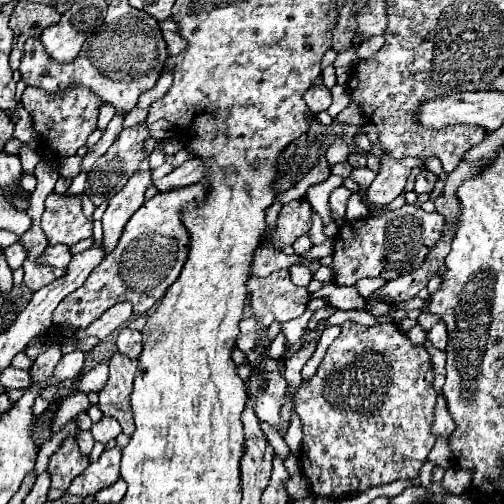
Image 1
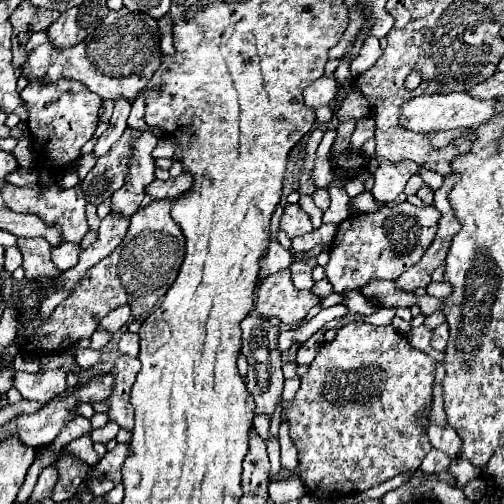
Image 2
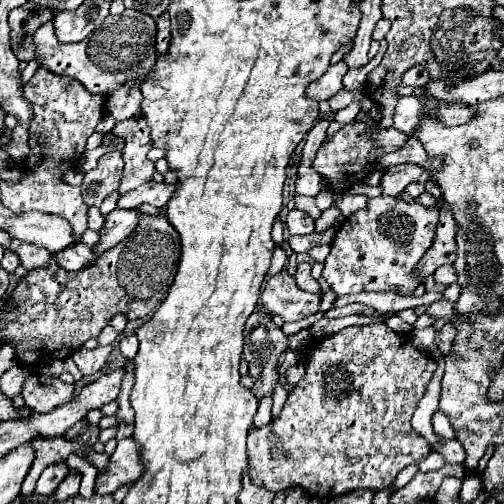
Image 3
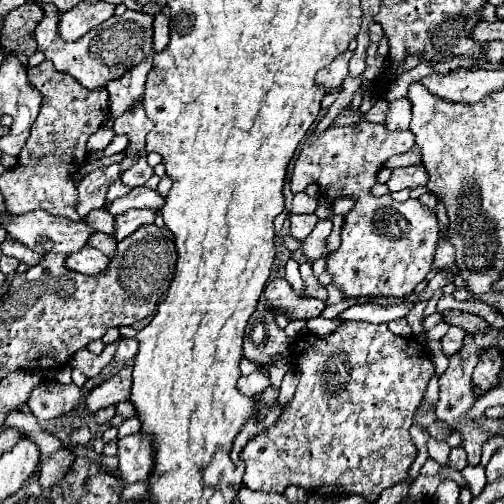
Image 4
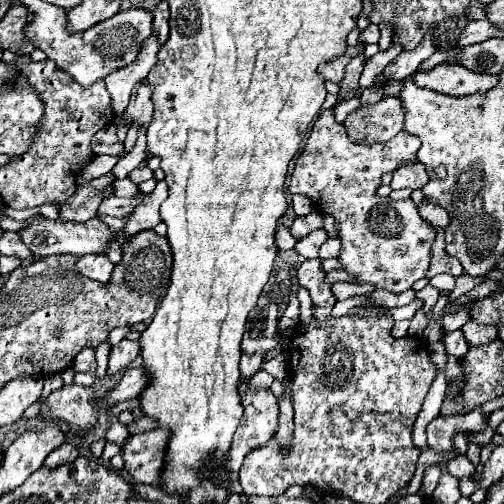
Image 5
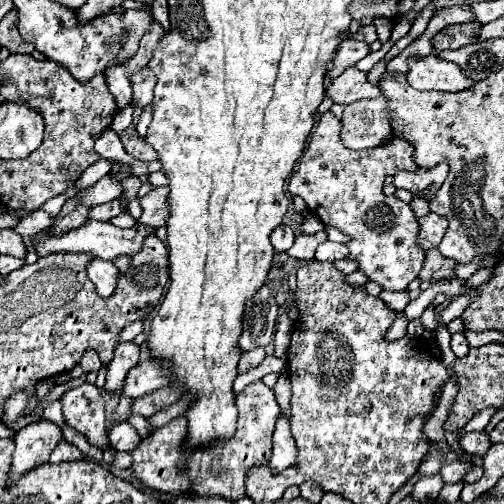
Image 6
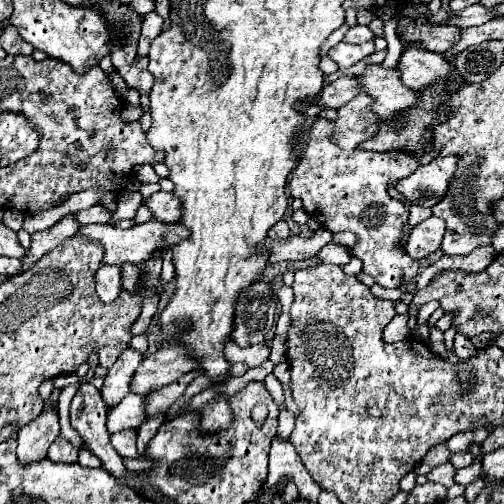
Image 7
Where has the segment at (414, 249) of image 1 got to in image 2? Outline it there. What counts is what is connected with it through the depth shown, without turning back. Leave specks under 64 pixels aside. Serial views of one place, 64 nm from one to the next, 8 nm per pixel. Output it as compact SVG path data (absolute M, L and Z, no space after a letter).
M408 202L386 206L374 214L358 214L354 218L346 218L332 240L330 248L330 262L326 266L326 278L334 286L334 290L358 290L372 278L386 278L396 280L402 272L412 268L432 240L436 238L440 222L440 212L434 206L418 208Z

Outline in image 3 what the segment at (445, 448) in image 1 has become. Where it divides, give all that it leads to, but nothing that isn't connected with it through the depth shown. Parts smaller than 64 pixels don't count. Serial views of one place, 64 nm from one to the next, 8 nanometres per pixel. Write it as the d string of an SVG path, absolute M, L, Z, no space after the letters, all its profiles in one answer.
M430 452L422 462L420 462L420 472L430 472L430 470L440 470L446 466L444 456L440 452Z

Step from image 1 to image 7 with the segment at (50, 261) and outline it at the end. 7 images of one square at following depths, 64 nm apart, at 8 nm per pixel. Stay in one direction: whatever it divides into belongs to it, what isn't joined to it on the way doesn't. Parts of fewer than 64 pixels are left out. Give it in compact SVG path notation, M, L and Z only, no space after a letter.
M100 264L100 268L94 272L94 282L96 282L96 294L100 296L102 302L112 302L116 300L116 294L122 290L122 280L120 280L120 266L110 266L110 264Z

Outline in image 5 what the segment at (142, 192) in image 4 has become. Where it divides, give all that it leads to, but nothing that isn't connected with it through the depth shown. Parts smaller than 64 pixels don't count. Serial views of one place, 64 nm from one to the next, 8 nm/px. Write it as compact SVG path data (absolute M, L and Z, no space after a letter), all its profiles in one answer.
M138 192L132 198L114 198L114 196L110 196L110 198L104 200L104 204L100 204L100 212L98 214L124 218L124 216L128 216L128 212L132 212L132 208L140 206L144 202L144 198L146 198L146 194L142 194L142 192Z

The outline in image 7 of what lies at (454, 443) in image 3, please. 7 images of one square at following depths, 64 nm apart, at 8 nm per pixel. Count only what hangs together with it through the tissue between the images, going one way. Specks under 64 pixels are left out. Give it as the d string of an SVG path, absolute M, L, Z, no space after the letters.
M446 462L446 464L436 466L436 468L428 474L428 480L440 482L440 484L444 484L446 488L450 488L450 486L454 484L454 474L456 474L456 468L454 468L450 462Z

